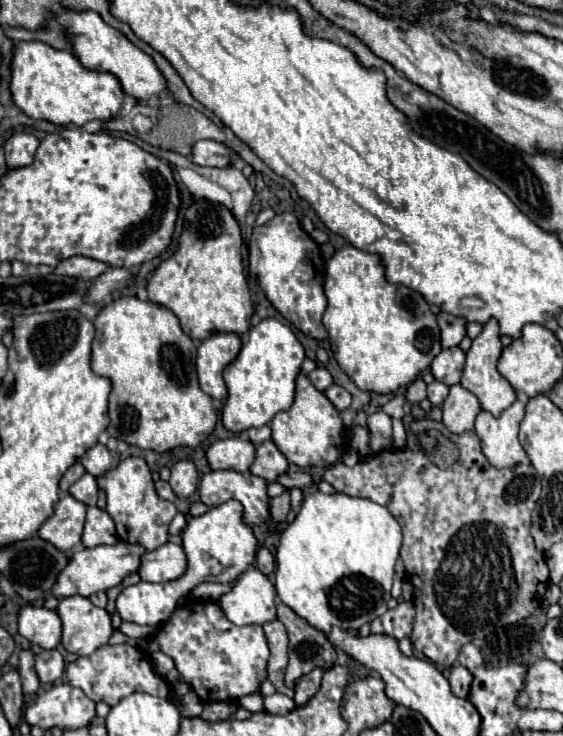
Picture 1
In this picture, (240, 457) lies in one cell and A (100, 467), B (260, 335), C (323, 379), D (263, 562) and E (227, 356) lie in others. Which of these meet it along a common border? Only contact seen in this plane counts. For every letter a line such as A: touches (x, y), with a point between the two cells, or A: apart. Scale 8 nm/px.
A: apart
B: touches (237, 433)
C: apart
D: apart
E: apart

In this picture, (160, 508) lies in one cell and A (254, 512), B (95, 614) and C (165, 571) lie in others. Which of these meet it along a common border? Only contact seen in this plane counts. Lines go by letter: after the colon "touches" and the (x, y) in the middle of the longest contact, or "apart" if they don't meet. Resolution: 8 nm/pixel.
A: apart
B: apart
C: touches (159, 546)

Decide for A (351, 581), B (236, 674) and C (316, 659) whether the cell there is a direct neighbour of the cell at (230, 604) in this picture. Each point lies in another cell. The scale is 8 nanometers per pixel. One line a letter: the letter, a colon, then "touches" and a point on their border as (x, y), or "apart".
A: touches (275, 588)
B: touches (232, 622)
C: touches (276, 610)

